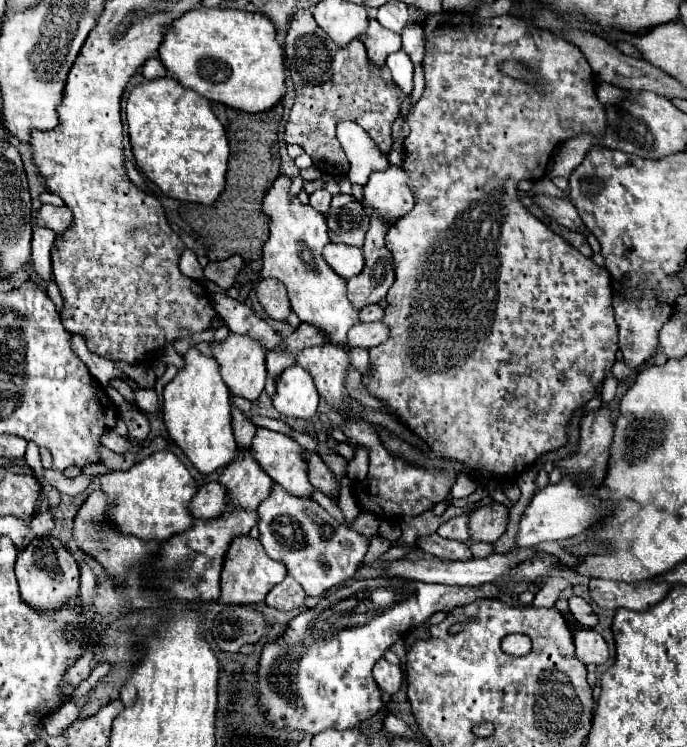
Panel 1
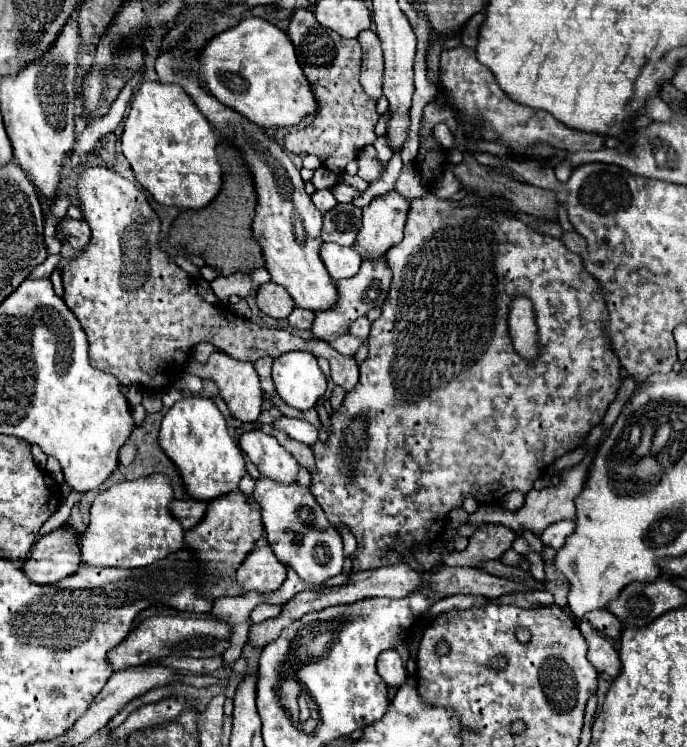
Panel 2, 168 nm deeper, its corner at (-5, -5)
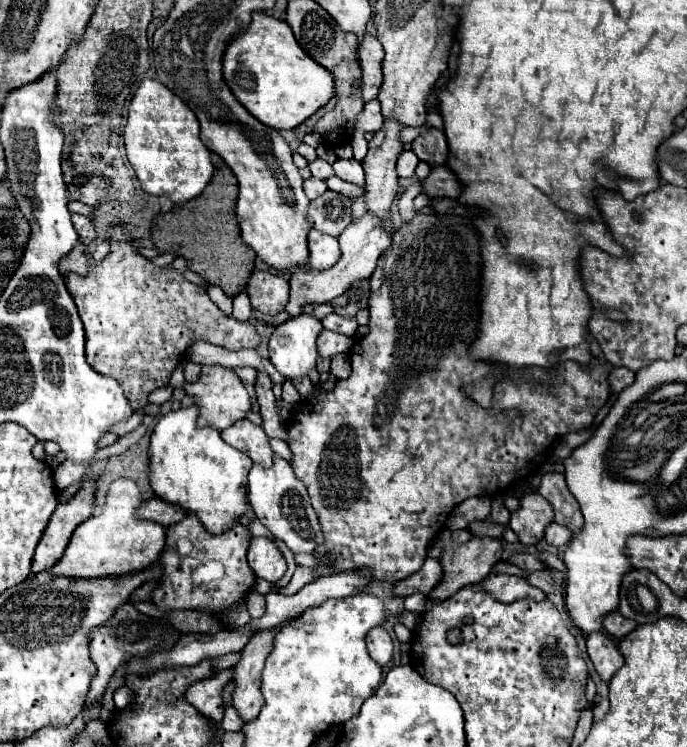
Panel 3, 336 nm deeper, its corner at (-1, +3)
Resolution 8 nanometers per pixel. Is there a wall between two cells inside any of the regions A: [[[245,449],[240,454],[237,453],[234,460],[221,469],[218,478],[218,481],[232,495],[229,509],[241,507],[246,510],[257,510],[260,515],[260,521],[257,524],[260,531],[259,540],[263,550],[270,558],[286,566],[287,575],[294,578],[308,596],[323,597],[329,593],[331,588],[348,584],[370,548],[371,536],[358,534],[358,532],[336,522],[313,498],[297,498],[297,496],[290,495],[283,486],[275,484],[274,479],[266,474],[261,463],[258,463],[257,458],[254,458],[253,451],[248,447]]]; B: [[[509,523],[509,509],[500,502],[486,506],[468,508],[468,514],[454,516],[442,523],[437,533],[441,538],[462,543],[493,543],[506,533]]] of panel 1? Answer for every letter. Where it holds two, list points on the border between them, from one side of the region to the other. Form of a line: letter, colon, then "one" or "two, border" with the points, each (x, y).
A: two, border (275, 484), (256, 507), (257, 509)
B: two, border (477, 506), (469, 515), (468, 531), (470, 541)

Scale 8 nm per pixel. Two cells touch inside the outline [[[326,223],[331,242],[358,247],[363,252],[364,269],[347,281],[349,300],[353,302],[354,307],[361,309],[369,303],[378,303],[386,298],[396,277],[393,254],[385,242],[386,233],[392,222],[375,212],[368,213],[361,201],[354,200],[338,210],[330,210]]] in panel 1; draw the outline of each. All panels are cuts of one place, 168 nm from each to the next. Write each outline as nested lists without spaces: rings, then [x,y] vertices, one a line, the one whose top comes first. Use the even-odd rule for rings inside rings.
[[[354,200],[338,210],[330,210],[326,223],[331,242],[362,249],[370,228],[370,219],[361,201]]]
[[[375,212],[369,213],[370,228],[365,237],[362,252],[364,256],[364,269],[357,276],[348,279],[347,289],[349,290],[349,300],[353,302],[354,307],[359,309],[369,303],[378,303],[383,298],[386,298],[390,286],[394,283],[396,277],[395,262],[393,254],[389,247],[386,247],[385,237],[388,229],[391,226],[391,221],[384,216]]]

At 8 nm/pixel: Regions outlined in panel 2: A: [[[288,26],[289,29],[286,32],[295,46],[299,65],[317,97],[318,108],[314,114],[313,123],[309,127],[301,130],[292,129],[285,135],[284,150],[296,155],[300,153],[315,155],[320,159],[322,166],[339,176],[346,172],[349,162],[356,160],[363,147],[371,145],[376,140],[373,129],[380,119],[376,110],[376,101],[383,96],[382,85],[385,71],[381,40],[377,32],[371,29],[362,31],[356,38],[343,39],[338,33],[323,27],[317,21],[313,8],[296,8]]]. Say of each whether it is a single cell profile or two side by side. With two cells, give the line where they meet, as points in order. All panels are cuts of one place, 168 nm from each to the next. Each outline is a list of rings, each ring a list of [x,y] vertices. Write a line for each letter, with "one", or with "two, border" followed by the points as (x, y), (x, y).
A: two, border (356, 38), (361, 48), (359, 82), (362, 88), (375, 101)

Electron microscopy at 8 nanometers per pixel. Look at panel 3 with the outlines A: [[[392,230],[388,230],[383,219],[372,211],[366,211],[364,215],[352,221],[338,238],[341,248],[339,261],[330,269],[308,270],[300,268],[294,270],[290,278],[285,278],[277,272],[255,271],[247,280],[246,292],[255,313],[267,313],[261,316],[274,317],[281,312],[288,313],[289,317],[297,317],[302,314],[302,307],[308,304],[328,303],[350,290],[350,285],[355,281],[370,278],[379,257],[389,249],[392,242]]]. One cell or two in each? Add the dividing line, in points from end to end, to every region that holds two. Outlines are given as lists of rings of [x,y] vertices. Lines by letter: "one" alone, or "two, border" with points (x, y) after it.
A: two, border (289, 279), (289, 296), (284, 311)

